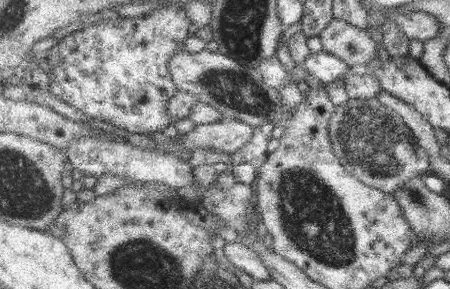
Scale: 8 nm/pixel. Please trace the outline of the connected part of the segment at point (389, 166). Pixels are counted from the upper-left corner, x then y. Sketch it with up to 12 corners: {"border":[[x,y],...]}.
{"border":[[350,97],[330,119],[357,181],[394,195],[430,155],[403,117]]}

